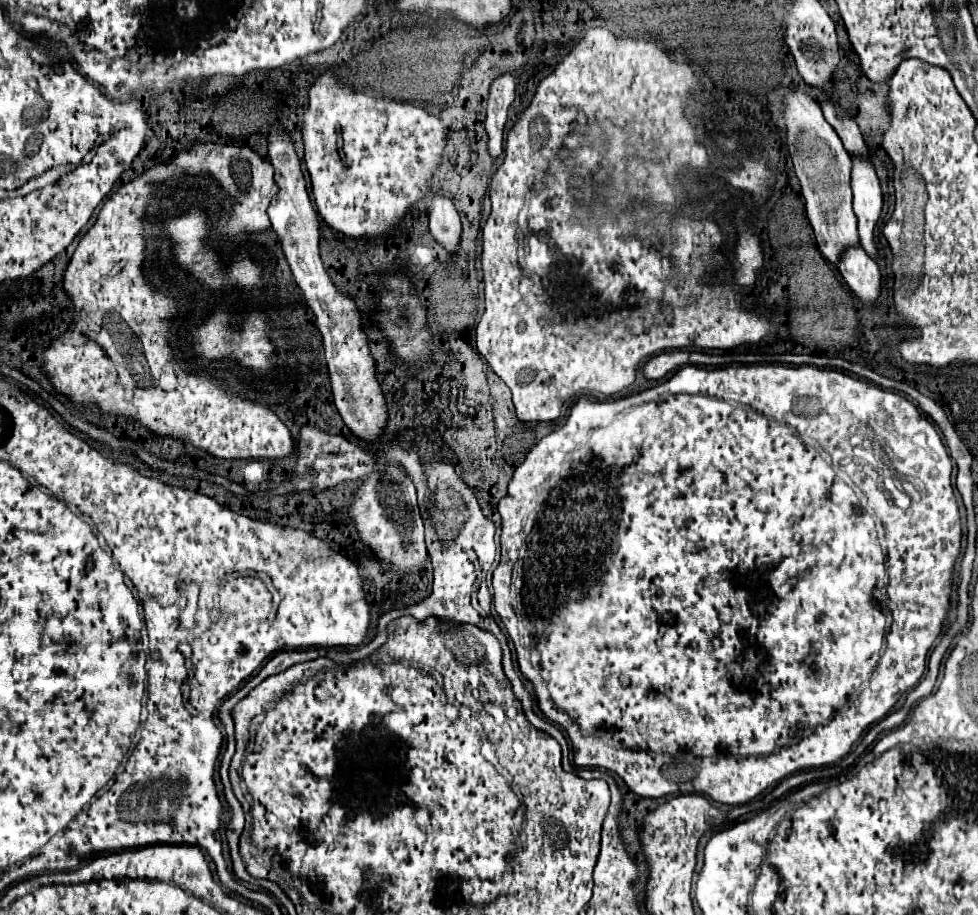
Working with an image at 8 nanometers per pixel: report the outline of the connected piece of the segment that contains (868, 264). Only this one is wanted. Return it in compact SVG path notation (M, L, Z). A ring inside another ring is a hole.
M848 246L838 258L838 270L848 288L870 306L880 294L880 270L860 246Z

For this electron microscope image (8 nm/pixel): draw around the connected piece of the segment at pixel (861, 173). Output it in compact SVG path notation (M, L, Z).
M852 158L852 194L854 194L854 214L858 218L858 234L862 248L876 258L874 246L874 226L882 212L882 190L874 166L868 158Z

